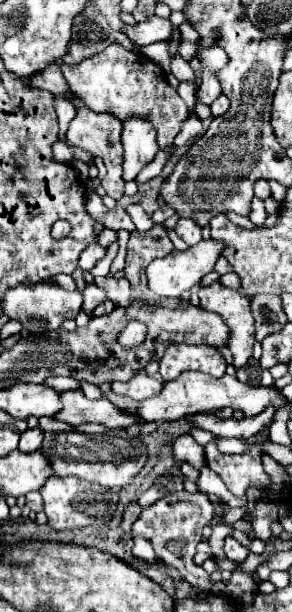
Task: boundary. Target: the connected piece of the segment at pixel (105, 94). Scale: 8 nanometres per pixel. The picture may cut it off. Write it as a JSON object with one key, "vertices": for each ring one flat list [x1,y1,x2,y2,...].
{"vertices":[[110,44,106,52,98,52,90,60,82,60,82,64,68,66,60,64,60,70,70,84,70,90,76,92,94,112,110,112,120,120,130,116,150,116,160,148,172,148,178,128,182,128,182,120,188,116,188,108,176,88,172,88,166,80,166,74,158,64,148,60,142,54,120,48,120,44]]}

